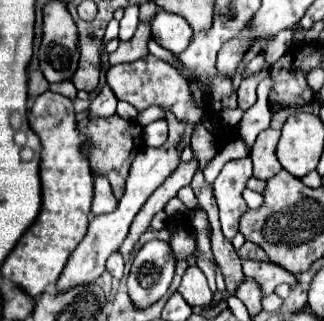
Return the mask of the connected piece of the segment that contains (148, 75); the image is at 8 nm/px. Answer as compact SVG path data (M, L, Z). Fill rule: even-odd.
M147 54L135 62L129 62L129 64L111 66L105 74L105 80L107 80L109 88L113 90L113 94L117 96L117 100L125 100L125 102L133 104L137 110L145 110L149 106L159 106L159 108L173 112L179 120L189 120L193 124L199 124L199 120L205 114L201 108L197 108L193 104L193 98L189 96L189 84L185 84L185 78L171 64L159 60L151 54Z

